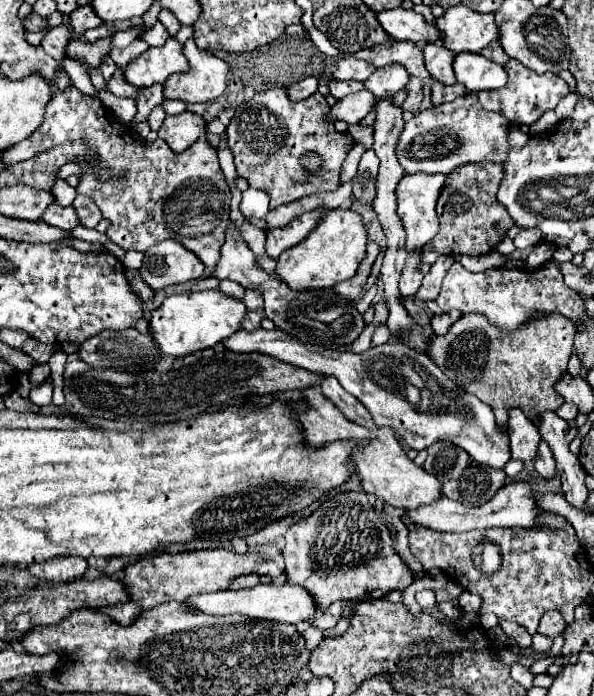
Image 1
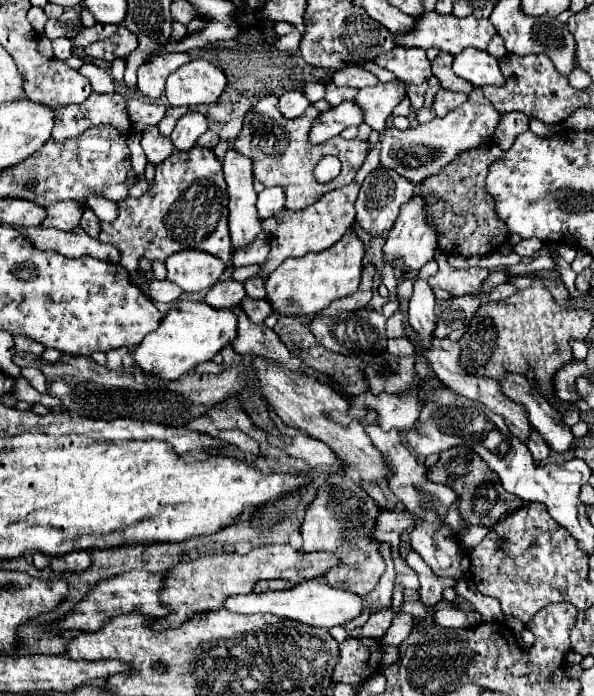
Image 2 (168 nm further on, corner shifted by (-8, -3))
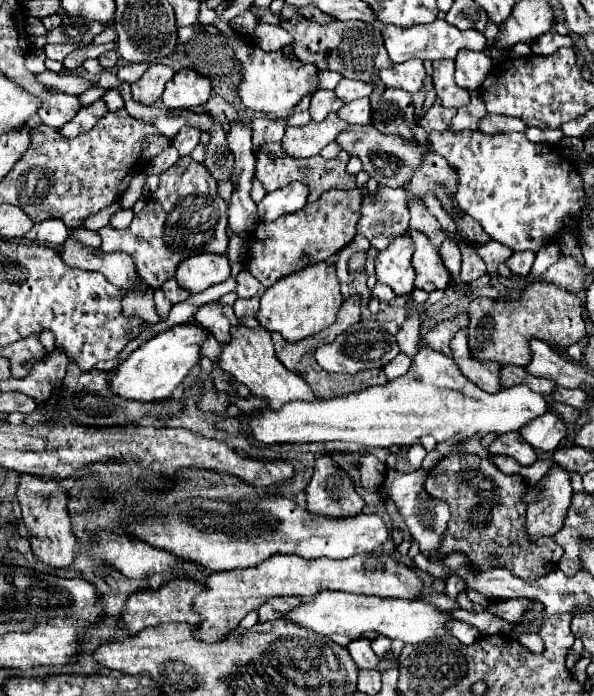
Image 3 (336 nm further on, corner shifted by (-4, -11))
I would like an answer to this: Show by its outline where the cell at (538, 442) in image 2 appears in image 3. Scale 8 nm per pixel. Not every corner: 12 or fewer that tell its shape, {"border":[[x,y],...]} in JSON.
{"border":[[519,433],[497,437],[489,451],[521,465],[537,461],[535,449]]}

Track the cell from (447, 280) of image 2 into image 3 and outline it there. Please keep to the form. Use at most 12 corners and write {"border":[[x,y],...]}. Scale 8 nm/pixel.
{"border":[[415,229],[415,287],[449,289],[449,275],[431,241]]}

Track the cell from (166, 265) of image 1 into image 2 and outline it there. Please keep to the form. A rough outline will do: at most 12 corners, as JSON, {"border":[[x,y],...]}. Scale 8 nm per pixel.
{"border":[[205,251],[165,259],[167,279],[187,293],[209,289],[225,265]]}

